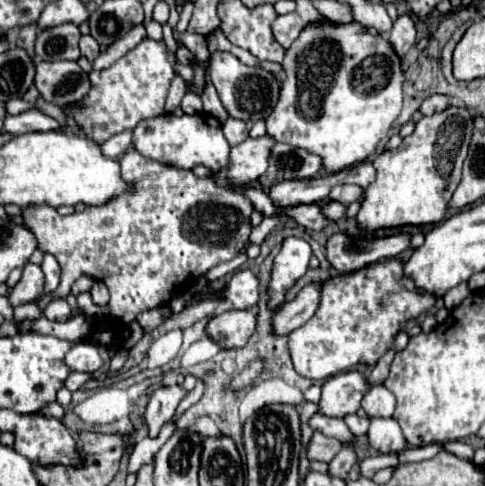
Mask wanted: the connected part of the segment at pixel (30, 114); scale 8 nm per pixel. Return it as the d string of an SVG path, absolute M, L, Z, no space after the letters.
M29 109L19 115L5 117L1 131L11 133L11 135L23 135L23 133L31 133L31 131L51 131L51 129L61 129L61 125L53 117L47 117L47 115L39 113L37 109Z

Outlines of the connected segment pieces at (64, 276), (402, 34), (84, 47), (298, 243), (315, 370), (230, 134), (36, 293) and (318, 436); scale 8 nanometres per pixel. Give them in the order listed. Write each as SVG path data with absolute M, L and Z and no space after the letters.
M129 149L119 163L123 181L133 185L133 189L113 197L105 205L89 205L85 211L67 217L61 217L53 207L23 207L23 219L35 233L39 249L55 255L61 265L61 283L55 291L39 299L39 309L45 309L53 299L65 299L71 293L71 285L81 275L89 275L109 287L111 315L127 325L135 321L137 313L169 303L181 291L191 287L203 273L223 261L231 261L247 243L251 233L249 219L253 205L243 193L217 187L209 179L195 177L193 171L167 167L159 161L145 159L135 149Z
M405 13L395 21L395 27L389 33L389 45L393 47L393 51L399 55L399 59L405 57L405 53L415 45L415 19Z
M83 35L79 47L81 47L81 55L87 57L87 61L93 61L99 55L99 43L91 35Z
M287 237L277 253L271 269L271 281L267 287L267 307L275 309L283 303L287 291L305 275L311 259L311 247L305 239Z
M387 259L347 275L329 275L321 285L321 301L315 315L287 337L295 371L321 381L359 363L375 365L391 349L395 335L405 323L433 309L435 303L437 295L417 289L397 259Z
M229 117L223 123L223 133L225 133L231 147L235 147L237 143L241 143L241 141L245 141L249 137L249 131L247 131L245 123L241 119L233 119L233 117Z
M27 263L23 269L21 281L13 287L13 291L11 291L11 295L7 295L7 299L13 307L31 303L43 295L43 285L45 285L45 277L43 277L41 267Z
M315 431L309 445L307 445L307 459L309 461L325 461L329 463L341 449L343 445L335 441L333 437L325 437L323 433Z

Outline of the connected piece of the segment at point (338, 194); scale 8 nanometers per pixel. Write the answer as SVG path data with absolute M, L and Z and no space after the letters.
M337 185L337 187L331 189L329 197L333 201L339 201L343 205L349 205L349 203L357 201L361 197L361 193L363 193L363 189L359 185Z

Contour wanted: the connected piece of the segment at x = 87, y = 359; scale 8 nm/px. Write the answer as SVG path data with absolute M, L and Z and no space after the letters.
M75 343L65 355L65 363L71 371L87 371L93 373L103 365L103 359L95 345L91 343Z

